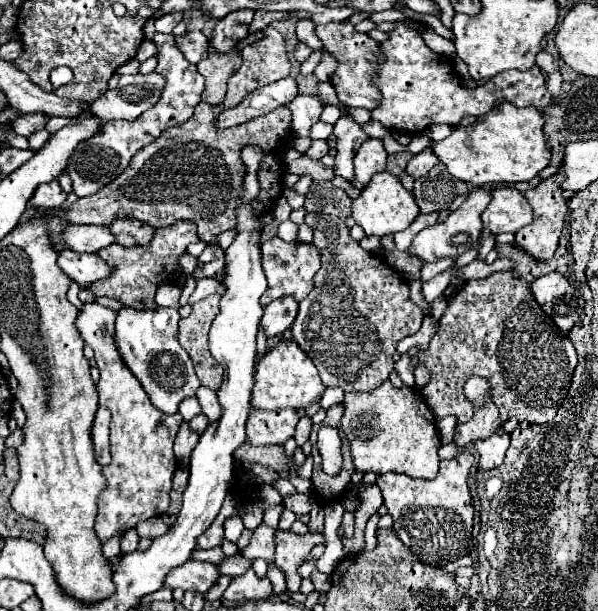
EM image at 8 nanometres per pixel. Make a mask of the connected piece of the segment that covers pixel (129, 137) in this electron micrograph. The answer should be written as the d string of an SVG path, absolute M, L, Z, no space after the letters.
M156 33L152 41L158 47L156 71L160 75L166 75L166 87L162 91L162 99L158 101L158 107L152 107L150 111L146 111L146 115L140 115L134 123L126 123L126 121L104 123L100 135L96 135L94 139L88 139L86 143L82 143L82 147L78 147L78 151L74 151L74 155L70 157L70 163L68 163L68 175L72 179L74 193L78 197L94 195L94 191L98 191L100 187L104 187L106 183L116 179L128 167L128 163L136 151L140 151L142 147L146 147L148 143L158 139L158 135L162 131L176 127L178 123L184 123L186 119L190 119L190 115L194 113L194 107L200 103L204 79L198 73L196 65L186 61L186 57L180 53L180 49L176 47L174 35Z

